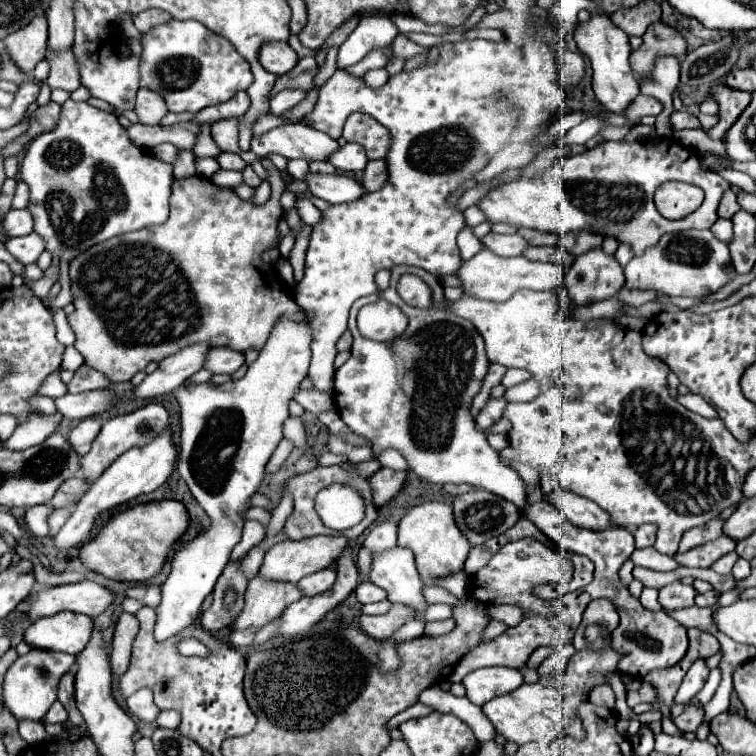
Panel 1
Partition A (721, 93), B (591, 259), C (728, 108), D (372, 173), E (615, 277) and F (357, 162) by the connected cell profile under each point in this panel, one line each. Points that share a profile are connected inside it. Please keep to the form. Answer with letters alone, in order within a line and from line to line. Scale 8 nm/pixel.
A C
B E
D
F

